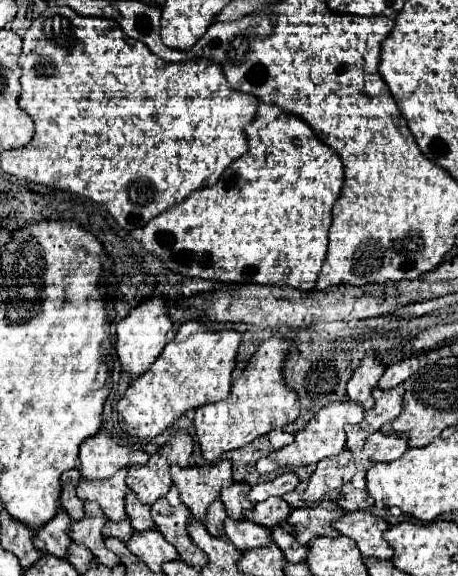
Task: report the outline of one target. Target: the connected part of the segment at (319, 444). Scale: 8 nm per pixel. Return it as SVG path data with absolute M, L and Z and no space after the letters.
M344 400L344 402L332 402L328 406L324 406L294 438L294 442L290 446L284 446L282 450L274 450L270 456L258 460L256 470L260 474L268 474L276 468L288 468L288 466L310 466L310 464L318 464L320 460L340 454L346 446L346 432L344 426L352 424L352 422L360 422L364 418L364 410L358 402L352 400Z

